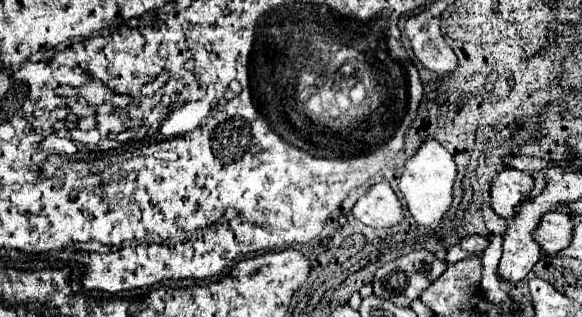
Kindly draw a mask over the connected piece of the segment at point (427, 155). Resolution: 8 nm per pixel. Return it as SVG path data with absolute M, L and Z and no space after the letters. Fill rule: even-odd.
M425 140L423 146L417 150L417 154L405 164L405 172L399 180L399 192L407 202L407 208L411 216L421 226L433 226L437 224L447 210L453 204L453 186L455 186L457 166L453 162L453 156L435 140Z

